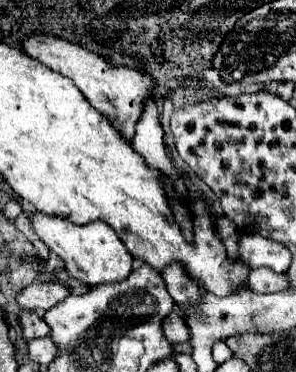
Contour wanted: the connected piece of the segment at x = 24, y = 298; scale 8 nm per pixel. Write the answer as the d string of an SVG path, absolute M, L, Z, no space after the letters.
M33 282L17 294L17 304L23 310L43 314L51 306L61 302L61 298L67 298L67 296L69 296L69 290L57 282Z

